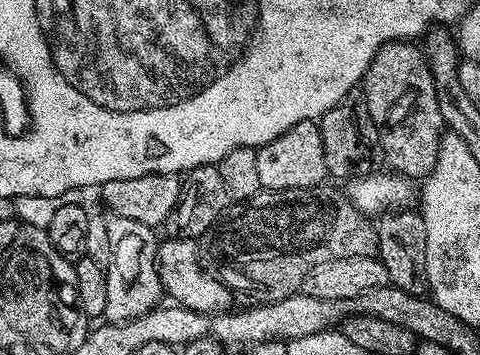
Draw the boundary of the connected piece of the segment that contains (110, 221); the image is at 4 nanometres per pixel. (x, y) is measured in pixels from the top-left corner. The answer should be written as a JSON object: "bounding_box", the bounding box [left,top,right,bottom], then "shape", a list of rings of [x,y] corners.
{"bounding_box":[105,213,164,323],"shape":[[[118,213],[106,219],[108,241],[112,245],[112,261],[106,268],[108,301],[105,318],[112,323],[123,323],[126,319],[135,319],[159,306],[164,292],[158,279],[156,256],[160,242],[155,228],[140,225],[138,219],[129,219]]]}

